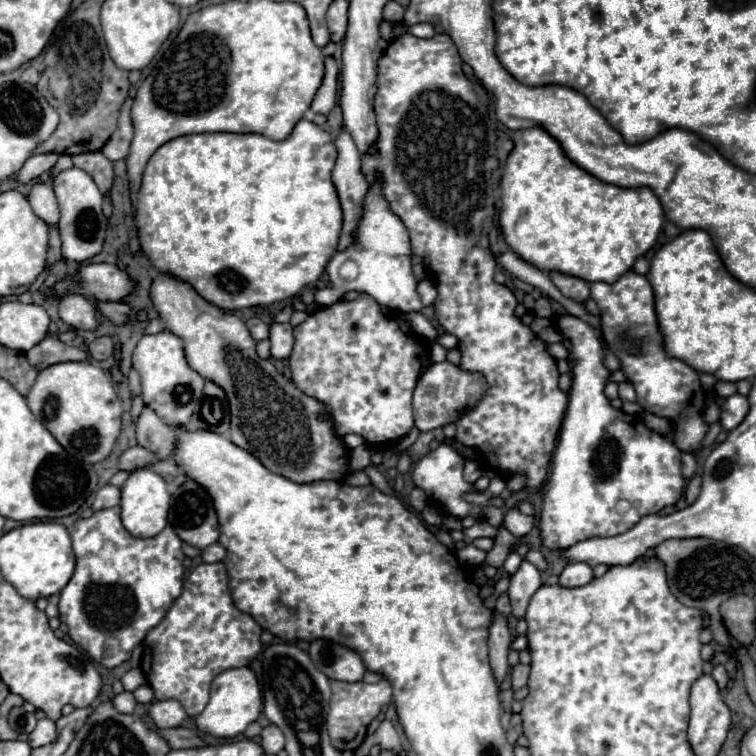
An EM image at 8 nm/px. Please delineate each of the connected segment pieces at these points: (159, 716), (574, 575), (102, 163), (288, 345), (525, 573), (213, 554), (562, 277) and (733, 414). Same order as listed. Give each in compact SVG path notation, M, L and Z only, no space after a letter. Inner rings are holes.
M154 700L150 704L148 716L156 722L158 728L174 728L186 720L186 712L176 700Z
M568 564L562 574L558 584L564 588L576 588L576 586L584 586L592 580L592 568L588 564Z
M86 152L72 156L76 168L88 172L104 196L110 196L114 182L114 166L102 152Z
M270 324L270 342L274 358L288 358L294 348L294 328L290 324Z
M522 562L522 566L518 568L518 572L512 576L510 586L508 586L508 596L510 596L510 604L512 604L512 616L520 618L524 616L530 598L536 594L536 590L542 586L542 572L530 564L530 562Z
M210 544L210 548L202 550L204 562L220 562L220 560L224 560L224 556L226 556L226 550L220 544Z
M548 272L550 280L554 282L554 286L568 298L572 300L578 300L578 302L584 302L590 294L588 290L588 282L582 280L582 278L576 278L576 276L568 276L568 274L562 274L562 272Z
M734 394L730 398L724 400L722 404L722 412L720 412L720 424L724 430L732 430L736 428L744 416L748 412L748 398L742 394Z

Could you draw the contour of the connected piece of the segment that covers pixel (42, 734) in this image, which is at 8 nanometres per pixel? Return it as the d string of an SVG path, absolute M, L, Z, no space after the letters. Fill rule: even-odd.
M48 718L38 720L38 726L34 728L34 732L28 738L28 742L30 742L32 748L52 744L54 740L56 740L56 724L52 720L48 720Z

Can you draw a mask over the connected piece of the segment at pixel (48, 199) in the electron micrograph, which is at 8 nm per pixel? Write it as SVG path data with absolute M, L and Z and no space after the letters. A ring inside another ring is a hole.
M48 182L34 184L34 188L28 196L28 202L30 202L34 214L42 222L46 222L48 226L58 226L60 212L58 212L58 202L56 202L56 196L54 196L52 184L48 184Z

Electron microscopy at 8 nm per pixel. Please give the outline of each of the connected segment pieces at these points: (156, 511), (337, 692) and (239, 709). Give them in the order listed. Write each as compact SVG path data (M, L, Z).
M150 468L134 470L126 484L122 486L122 524L124 528L136 538L152 538L160 534L168 524L168 510L170 510L170 492L166 490L166 482Z
M380 680L376 684L366 682L332 682L332 700L328 712L328 734L330 742L336 750L356 750L364 738L368 724L380 714L384 704L392 702L392 686L388 680Z
M250 666L230 668L218 674L212 680L210 700L202 714L196 716L196 726L202 732L208 732L216 738L234 738L246 730L250 722L254 722L262 712L262 692L256 680L256 674Z

